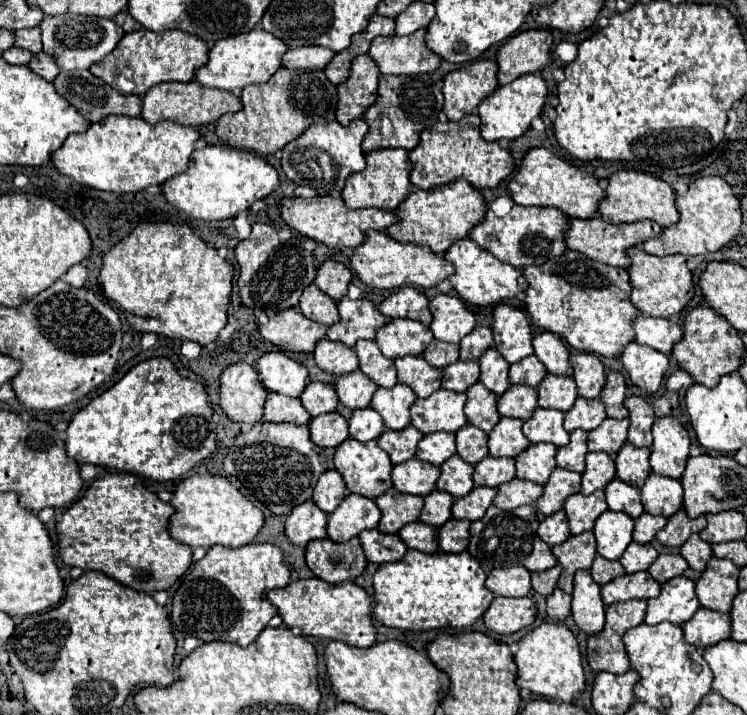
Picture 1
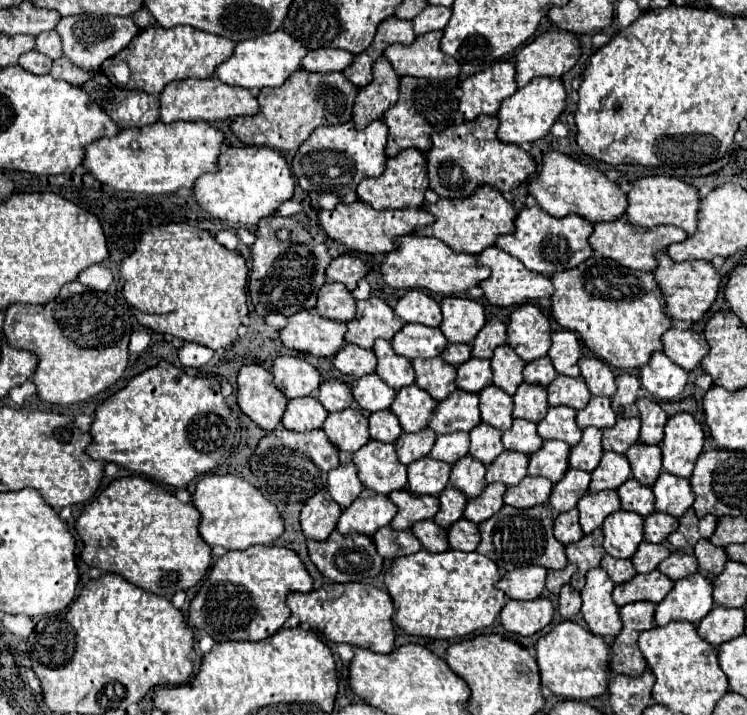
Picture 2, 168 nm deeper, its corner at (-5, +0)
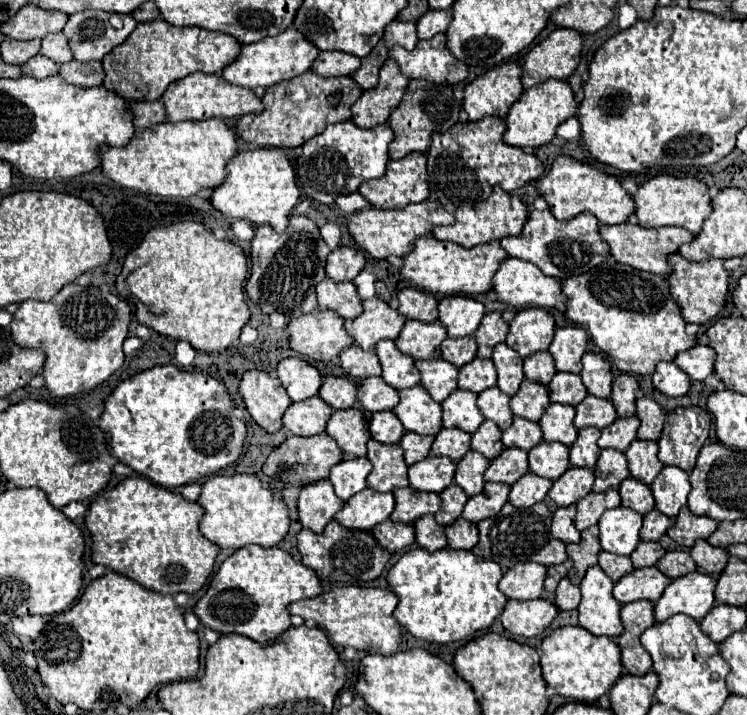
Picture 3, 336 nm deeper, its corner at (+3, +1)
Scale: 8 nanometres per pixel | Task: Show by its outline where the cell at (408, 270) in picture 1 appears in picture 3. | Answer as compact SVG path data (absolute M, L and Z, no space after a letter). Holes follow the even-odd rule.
M426 234L426 236L420 236L412 252L402 258L400 278L430 294L444 294L444 296L484 294L492 288L492 276L496 274L500 260L504 260L506 256L508 254L500 248L498 242L488 242L488 244L466 250L454 242L440 242L434 236Z

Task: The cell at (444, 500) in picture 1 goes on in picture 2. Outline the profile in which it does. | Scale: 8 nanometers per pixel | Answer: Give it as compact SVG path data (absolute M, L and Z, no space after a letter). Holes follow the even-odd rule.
M446 487L442 493L440 493L440 511L436 513L434 521L438 525L442 525L444 529L448 529L452 523L456 523L462 515L464 515L464 509L466 509L466 503L468 503L468 497L454 489L454 487Z

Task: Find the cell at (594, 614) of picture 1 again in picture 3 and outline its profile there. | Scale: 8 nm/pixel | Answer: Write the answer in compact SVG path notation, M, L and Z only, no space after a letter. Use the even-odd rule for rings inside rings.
M592 566L586 570L582 578L582 602L578 606L580 626L596 636L620 636L620 602L612 596L614 582L604 574L600 566Z

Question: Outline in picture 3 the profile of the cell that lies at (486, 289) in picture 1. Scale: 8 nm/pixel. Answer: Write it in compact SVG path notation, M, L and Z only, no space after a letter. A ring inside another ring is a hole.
M504 258L500 262L498 272L494 274L494 286L492 290L496 292L498 300L504 304L510 304L514 308L528 308L528 306L540 306L540 308L558 308L560 312L564 310L566 298L560 292L560 282L552 276L546 276L540 272L538 266L520 260L520 258Z

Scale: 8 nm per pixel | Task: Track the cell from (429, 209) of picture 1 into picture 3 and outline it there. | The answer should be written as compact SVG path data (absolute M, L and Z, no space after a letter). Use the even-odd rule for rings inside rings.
M496 186L496 188L492 188L492 194L486 200L482 200L474 206L468 206L468 204L458 206L454 212L456 222L450 226L436 226L432 230L432 236L436 236L438 240L456 242L464 248L472 248L472 246L492 242L492 240L502 240L506 236L518 236L522 232L526 216L528 216L528 212L526 212L524 202L518 196L512 196L512 194L504 192L500 186Z

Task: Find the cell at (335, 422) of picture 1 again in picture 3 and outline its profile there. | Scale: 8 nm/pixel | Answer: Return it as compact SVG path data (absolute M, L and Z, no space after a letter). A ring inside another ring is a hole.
M336 410L326 424L326 434L336 440L342 452L366 456L366 442L370 440L370 430L362 410Z

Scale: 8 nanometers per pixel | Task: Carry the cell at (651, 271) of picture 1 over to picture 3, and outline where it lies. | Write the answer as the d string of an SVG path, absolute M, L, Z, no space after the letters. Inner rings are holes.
M672 254L668 256L668 264L672 268L668 280L668 288L672 298L676 300L682 316L686 322L692 324L704 324L710 318L714 318L724 302L726 302L726 292L728 292L728 276L730 272L722 266L724 260L702 260L702 262L690 262L686 258L682 258L680 254Z

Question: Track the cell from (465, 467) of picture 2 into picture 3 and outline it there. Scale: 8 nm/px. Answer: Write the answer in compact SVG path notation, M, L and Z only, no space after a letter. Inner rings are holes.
M466 452L466 456L456 464L454 482L468 494L474 496L484 488L484 470L488 468L488 460L478 452Z

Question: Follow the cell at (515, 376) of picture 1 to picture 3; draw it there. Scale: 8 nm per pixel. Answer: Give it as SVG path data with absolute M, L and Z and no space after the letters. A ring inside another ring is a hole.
M538 352L524 360L524 376L532 382L540 382L546 386L546 384L550 384L554 374L556 374L554 360L548 352Z

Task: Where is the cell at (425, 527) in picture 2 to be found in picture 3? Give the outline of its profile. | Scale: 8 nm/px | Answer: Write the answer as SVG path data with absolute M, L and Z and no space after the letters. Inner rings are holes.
M422 516L420 520L414 522L414 530L416 530L416 542L420 548L428 550L428 552L436 552L446 548L446 534L444 534L444 526L436 524L434 516Z

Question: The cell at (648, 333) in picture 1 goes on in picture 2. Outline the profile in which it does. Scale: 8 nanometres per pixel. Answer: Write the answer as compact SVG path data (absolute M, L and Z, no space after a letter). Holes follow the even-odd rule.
M672 327L670 333L662 337L662 341L664 353L686 371L698 369L702 359L708 355L708 343L704 335L698 335L694 331L680 331Z

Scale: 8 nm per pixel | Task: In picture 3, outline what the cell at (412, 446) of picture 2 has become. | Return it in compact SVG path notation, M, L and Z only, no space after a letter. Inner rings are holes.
M406 432L398 444L404 450L406 464L410 466L410 464L414 464L414 462L418 462L430 454L432 442L434 442L434 436L422 436L416 432Z

